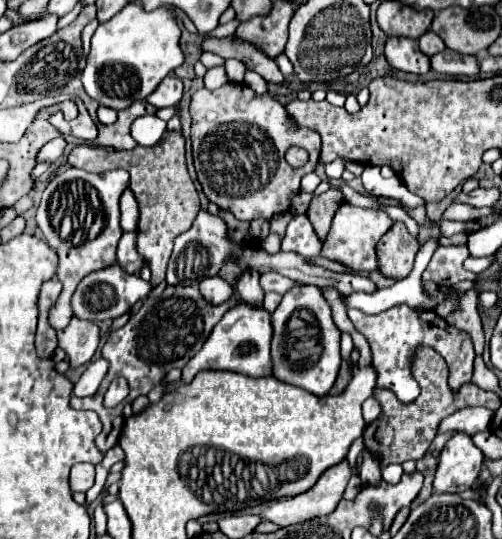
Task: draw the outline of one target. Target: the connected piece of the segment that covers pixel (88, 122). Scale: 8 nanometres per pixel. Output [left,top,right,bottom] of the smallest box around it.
[64,99,98,141]

